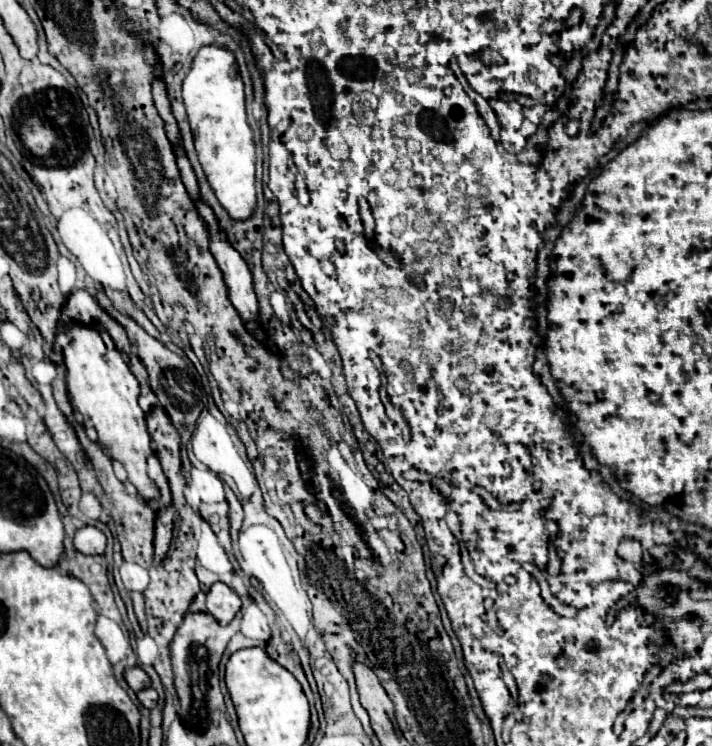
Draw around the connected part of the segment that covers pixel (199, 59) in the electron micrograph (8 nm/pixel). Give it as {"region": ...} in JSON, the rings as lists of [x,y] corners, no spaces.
{"region":[[[208,45],[198,51],[182,83],[182,97],[188,111],[196,153],[204,175],[228,215],[236,221],[250,219],[256,207],[254,191],[254,139],[246,121],[244,83],[234,55],[228,49]]]}

